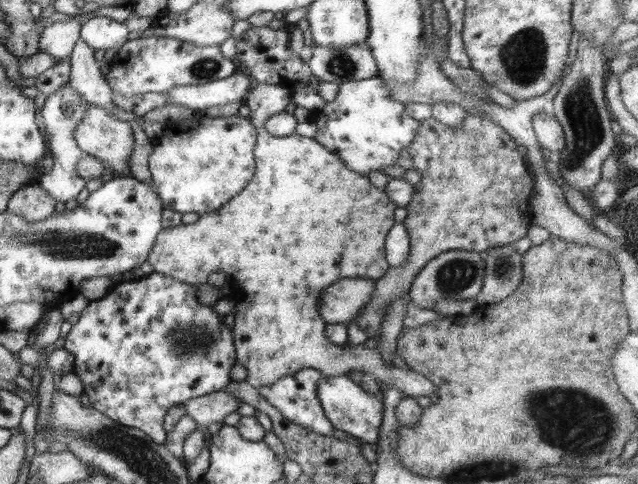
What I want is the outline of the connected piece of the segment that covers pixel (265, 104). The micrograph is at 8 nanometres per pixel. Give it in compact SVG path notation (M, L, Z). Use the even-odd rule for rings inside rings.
M253 80L252 87L244 99L244 103L250 107L248 120L254 124L254 128L256 128L257 131L257 142L253 149L255 157L255 172L253 178L250 180L250 183L248 183L242 191L239 191L238 195L230 199L228 203L220 206L217 210L200 214L196 222L179 224L173 228L163 228L158 234L154 247L151 249L148 263L154 267L154 272L170 276L172 279L190 285L206 283L210 275L217 271L225 273L230 280L241 283L238 288L238 293L235 295L233 312L236 319L234 319L232 335L234 335L236 360L238 364L242 365L242 367L247 370L247 379L245 381L253 387L260 388L261 386L275 383L278 379L286 377L286 375L292 375L306 368L313 368L314 370L322 371L322 374L326 377L344 376L353 371L372 374L374 381L380 383L380 389L382 391L388 389L388 387L394 387L394 389L406 393L407 397L410 396L415 399L419 396L434 395L434 393L436 394L436 387L434 387L434 383L430 382L430 379L424 378L423 375L414 372L412 369L405 371L395 366L386 366L386 362L382 360L378 348L369 349L365 348L364 345L335 345L331 343L330 339L325 335L325 327L327 324L324 323L324 320L322 320L322 317L319 315L319 295L324 289L342 278L368 278L376 281L382 278L383 275L386 275L386 272L391 269L385 256L385 241L387 233L393 228L396 222L394 220L394 210L397 208L397 205L388 197L388 194L384 190L372 184L367 176L352 171L334 152L324 147L321 143L318 143L316 139L309 137L303 137L301 139L296 137L276 137L266 130L264 127L266 121L272 118L273 115L281 111L286 111L286 107L288 107L290 102L291 90L288 88L282 87L281 85L260 83Z

